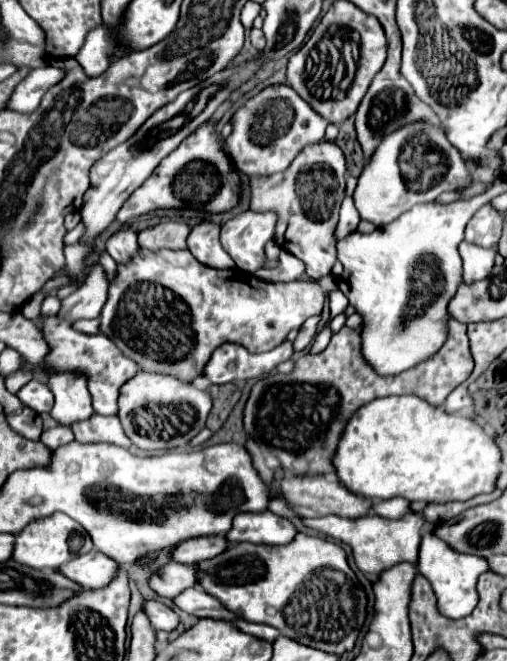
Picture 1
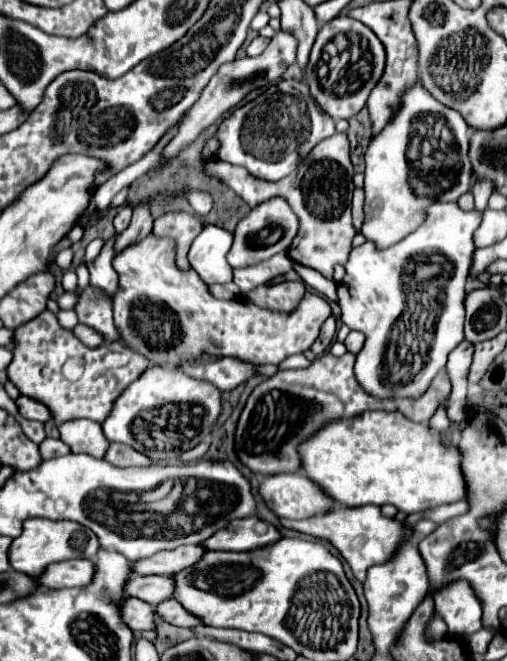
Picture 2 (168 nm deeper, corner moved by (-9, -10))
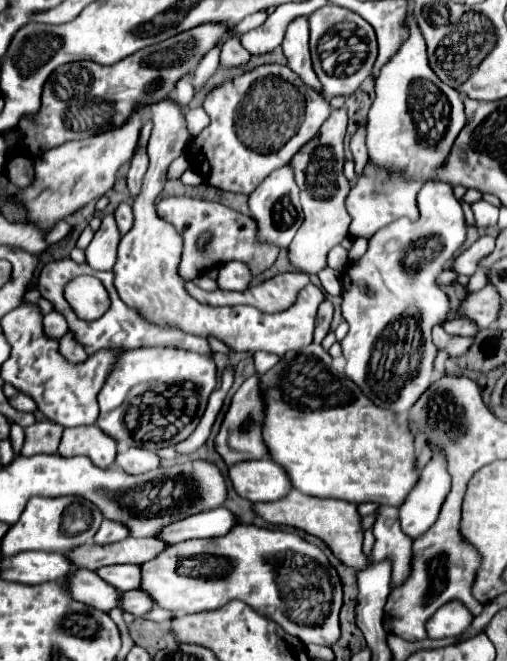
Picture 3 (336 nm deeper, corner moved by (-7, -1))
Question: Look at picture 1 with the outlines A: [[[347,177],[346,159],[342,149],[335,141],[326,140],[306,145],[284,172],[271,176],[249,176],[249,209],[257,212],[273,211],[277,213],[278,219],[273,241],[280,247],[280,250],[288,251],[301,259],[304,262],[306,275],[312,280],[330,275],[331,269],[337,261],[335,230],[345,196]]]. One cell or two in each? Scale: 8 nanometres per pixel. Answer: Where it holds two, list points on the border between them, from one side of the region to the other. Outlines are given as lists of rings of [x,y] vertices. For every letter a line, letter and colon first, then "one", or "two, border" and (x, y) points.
A: one

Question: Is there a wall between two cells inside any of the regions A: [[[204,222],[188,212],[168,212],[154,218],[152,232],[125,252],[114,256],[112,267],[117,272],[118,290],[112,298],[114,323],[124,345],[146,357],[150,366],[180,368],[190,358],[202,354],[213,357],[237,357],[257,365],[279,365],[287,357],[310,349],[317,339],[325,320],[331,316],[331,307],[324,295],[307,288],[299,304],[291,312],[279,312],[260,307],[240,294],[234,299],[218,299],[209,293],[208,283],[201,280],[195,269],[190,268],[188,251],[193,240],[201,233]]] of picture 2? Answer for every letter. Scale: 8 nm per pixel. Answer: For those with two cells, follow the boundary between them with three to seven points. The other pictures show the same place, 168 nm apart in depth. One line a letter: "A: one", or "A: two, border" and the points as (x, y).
A: two, border (150, 233), (157, 237), (170, 237), (174, 241), (175, 263), (181, 269), (190, 269)

